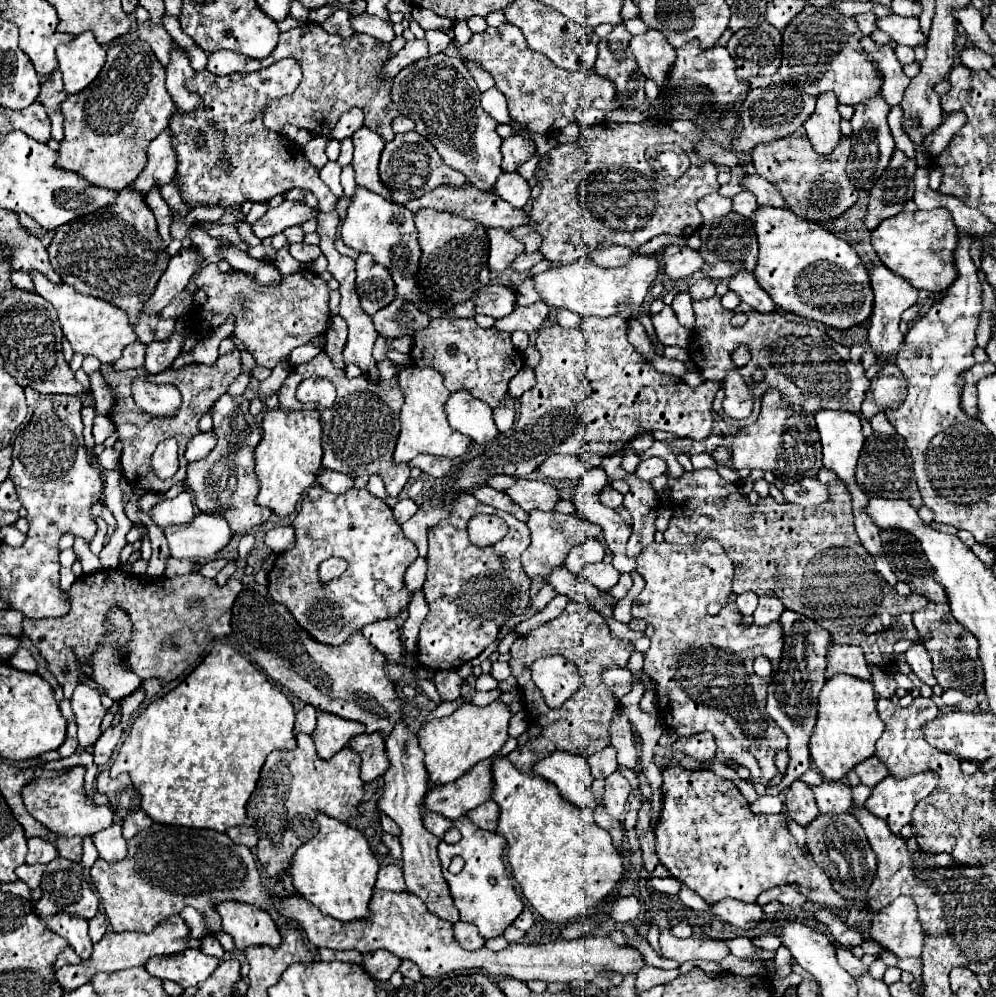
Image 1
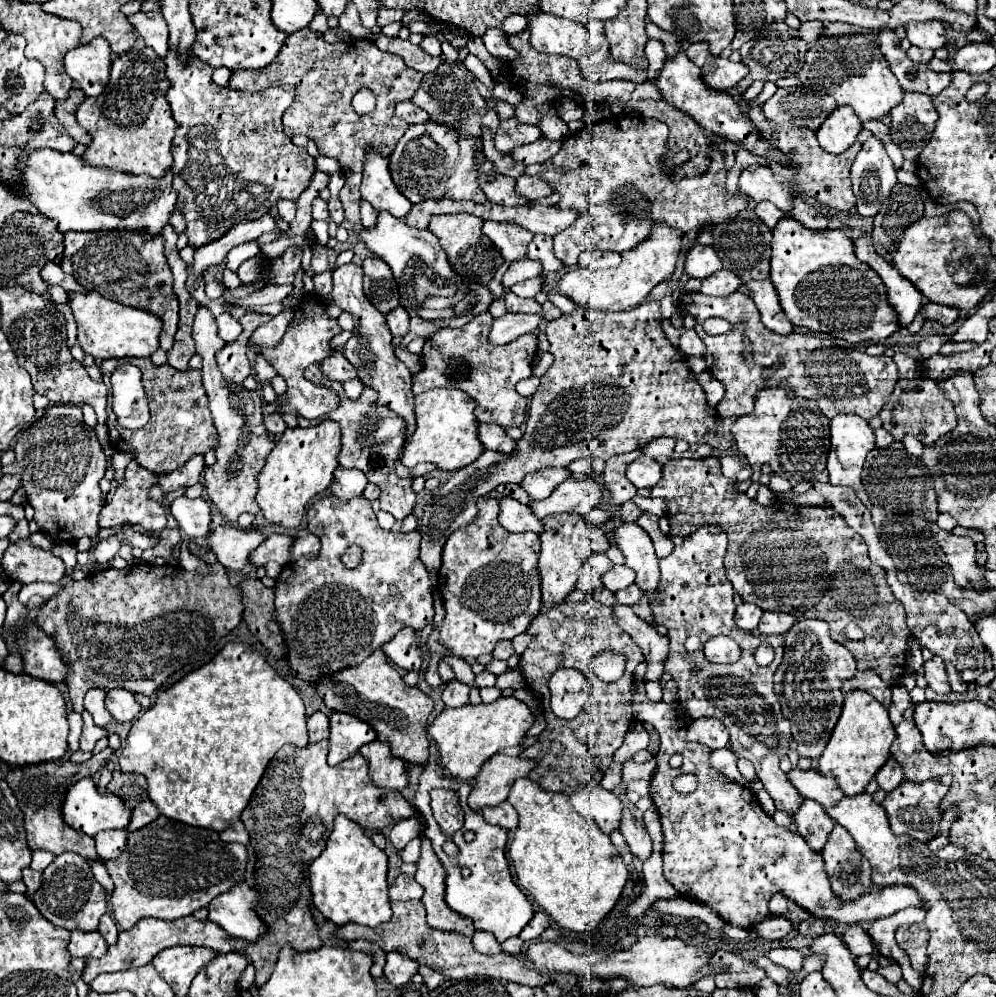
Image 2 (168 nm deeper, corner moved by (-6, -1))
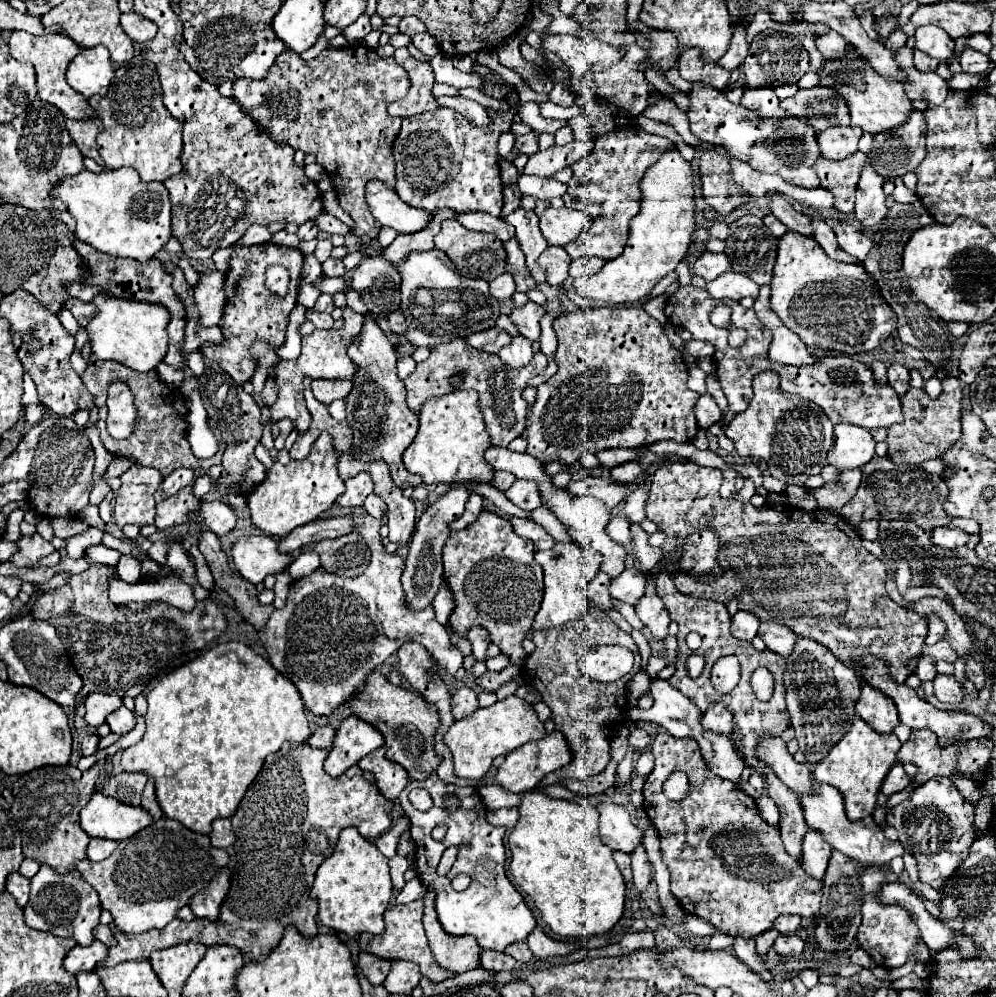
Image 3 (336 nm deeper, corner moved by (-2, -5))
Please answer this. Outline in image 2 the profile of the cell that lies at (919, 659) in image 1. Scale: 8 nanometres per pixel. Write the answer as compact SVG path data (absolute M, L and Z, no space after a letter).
M933 657L933 659L925 661L923 671L925 671L925 679L927 679L929 687L935 693L949 693L951 691L947 671L945 671L945 663L943 663L941 657Z

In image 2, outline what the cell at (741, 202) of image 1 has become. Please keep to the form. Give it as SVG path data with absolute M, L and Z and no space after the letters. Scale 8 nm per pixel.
M761 201L761 203L757 203L753 211L755 211L755 215L759 215L771 229L773 229L775 223L783 217L783 213L779 213L779 209L777 209L773 203L769 203L769 201Z

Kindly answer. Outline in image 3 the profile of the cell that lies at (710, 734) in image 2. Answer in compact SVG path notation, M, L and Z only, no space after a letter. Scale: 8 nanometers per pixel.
M723 703L709 705L709 709L703 713L703 727L721 735L731 735L731 719L733 713Z

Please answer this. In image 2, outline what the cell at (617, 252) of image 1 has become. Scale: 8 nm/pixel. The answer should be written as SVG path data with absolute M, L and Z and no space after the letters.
M587 251L579 257L577 265L581 269L603 269L603 267L615 267L621 261L621 253L615 251Z

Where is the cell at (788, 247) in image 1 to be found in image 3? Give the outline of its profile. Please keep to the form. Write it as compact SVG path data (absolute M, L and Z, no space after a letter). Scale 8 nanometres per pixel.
M791 231L779 239L771 281L771 309L811 351L823 349L845 355L873 351L897 331L895 313L883 301L879 285L863 265L839 263L827 257L815 239Z

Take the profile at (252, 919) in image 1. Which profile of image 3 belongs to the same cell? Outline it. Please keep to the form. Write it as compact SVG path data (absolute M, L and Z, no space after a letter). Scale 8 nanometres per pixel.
M223 869L223 873L219 873L219 877L215 877L215 881L207 885L207 889L203 889L203 893L191 897L189 907L195 917L207 917L211 921L219 917L219 907L229 889L229 875L229 869Z

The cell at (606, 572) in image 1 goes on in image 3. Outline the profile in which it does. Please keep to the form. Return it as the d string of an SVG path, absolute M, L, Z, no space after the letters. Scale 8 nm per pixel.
M635 565L631 569L625 569L619 577L611 579L609 593L613 599L635 605L645 593L645 579L647 579L647 571L643 571Z

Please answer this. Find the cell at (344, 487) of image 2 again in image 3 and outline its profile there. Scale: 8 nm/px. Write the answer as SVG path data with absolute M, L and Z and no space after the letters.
M359 473L357 477L351 477L345 481L345 493L337 499L337 505L341 507L361 507L367 495L373 491L373 481L367 473Z

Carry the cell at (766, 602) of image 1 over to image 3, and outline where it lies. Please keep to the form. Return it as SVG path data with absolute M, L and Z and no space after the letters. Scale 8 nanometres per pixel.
M775 621L761 623L759 637L765 641L769 651L773 651L773 653L777 653L781 657L789 657L791 649L795 647L795 641L797 641L797 635L789 627L775 625Z

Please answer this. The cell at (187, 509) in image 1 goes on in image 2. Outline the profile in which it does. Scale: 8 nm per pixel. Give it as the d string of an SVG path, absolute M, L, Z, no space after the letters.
M179 497L171 505L171 513L187 537L199 539L199 537L205 537L209 533L211 509L209 509L209 503L205 499Z

